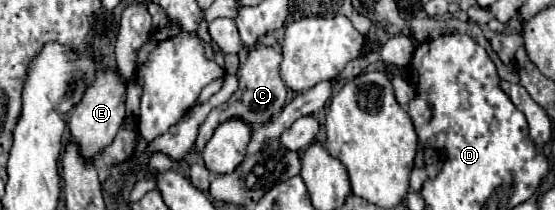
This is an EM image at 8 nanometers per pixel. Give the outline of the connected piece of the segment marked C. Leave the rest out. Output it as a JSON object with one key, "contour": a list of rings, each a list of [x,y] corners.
{"contour":[[[261,45],[261,47],[255,47],[253,51],[249,51],[247,61],[239,67],[239,87],[237,87],[237,91],[233,93],[233,97],[231,97],[227,103],[215,107],[215,109],[207,115],[207,119],[201,123],[199,133],[197,133],[197,141],[195,141],[195,151],[197,151],[197,155],[201,155],[203,147],[205,147],[207,141],[211,139],[213,131],[215,131],[217,125],[223,123],[225,119],[241,117],[243,121],[247,121],[247,123],[251,123],[253,127],[257,127],[257,125],[263,125],[263,123],[271,121],[271,117],[277,115],[277,113],[283,109],[285,99],[287,99],[287,87],[285,87],[285,83],[283,83],[281,77],[279,77],[279,67],[281,67],[281,51],[279,51],[279,49]]]}

